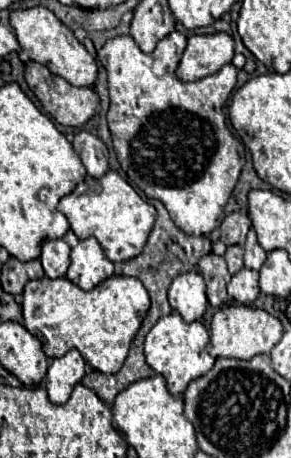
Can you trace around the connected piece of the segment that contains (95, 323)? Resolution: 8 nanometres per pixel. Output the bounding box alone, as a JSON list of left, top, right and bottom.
[22,276,148,374]

